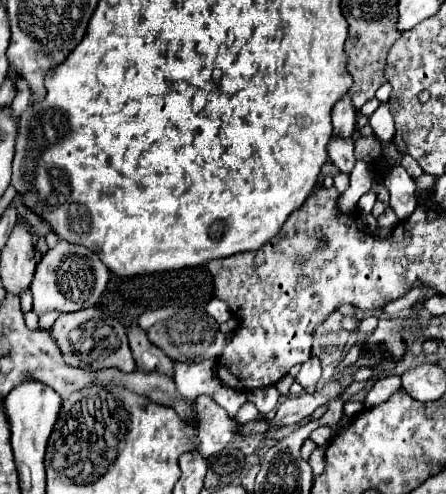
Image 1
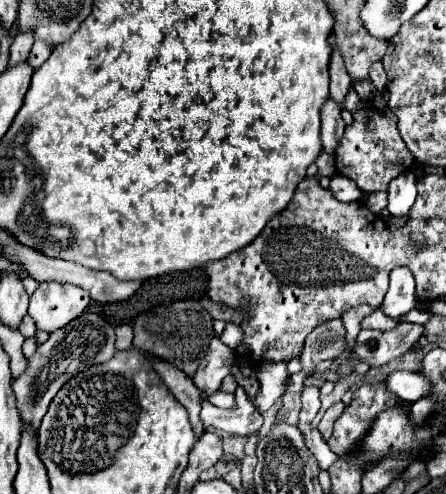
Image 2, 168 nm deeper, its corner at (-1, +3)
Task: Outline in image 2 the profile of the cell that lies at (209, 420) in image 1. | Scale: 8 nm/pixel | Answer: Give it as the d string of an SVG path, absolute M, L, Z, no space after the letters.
M218 337L212 339L210 351L202 359L202 363L200 363L200 367L198 367L196 375L194 375L194 383L202 391L204 397L220 391L222 379L226 375L230 375L230 371L232 371L234 357L236 357L234 349L224 345Z

